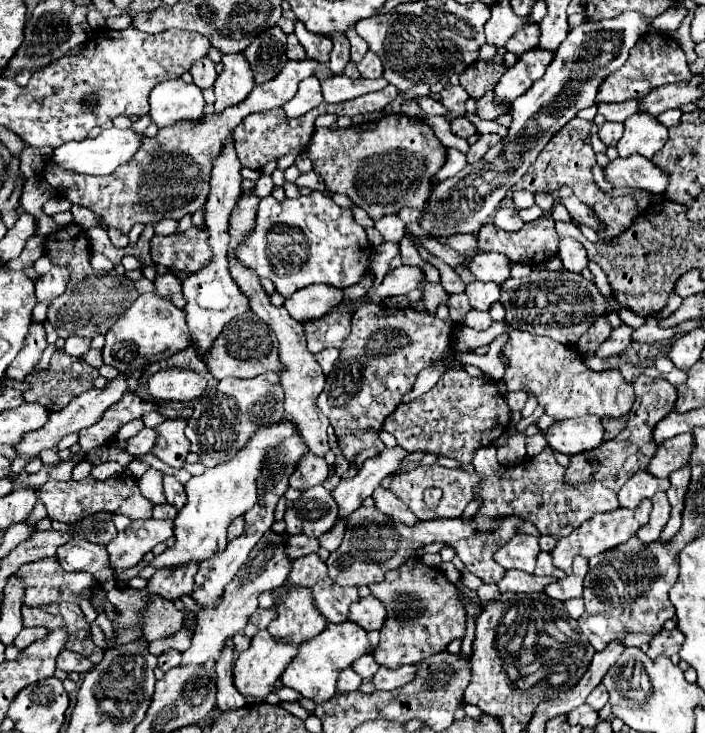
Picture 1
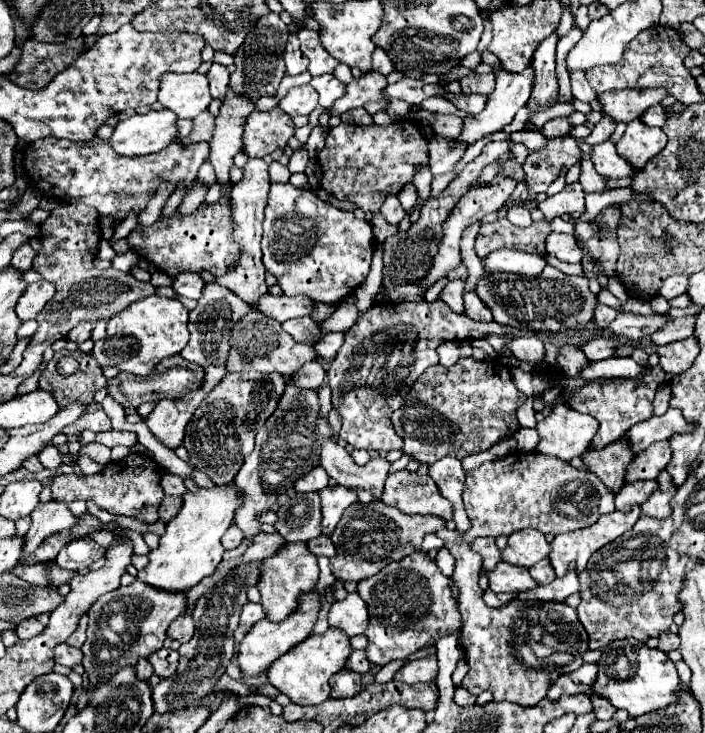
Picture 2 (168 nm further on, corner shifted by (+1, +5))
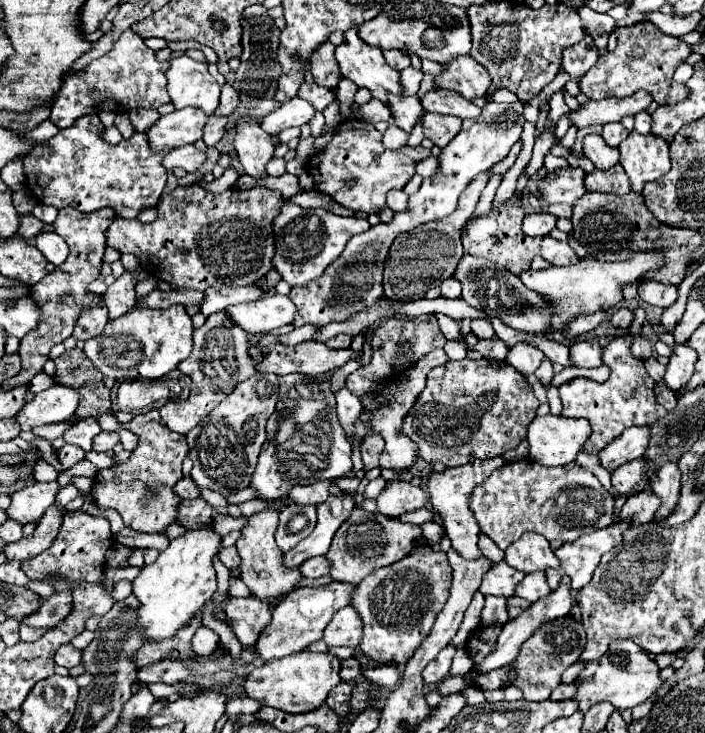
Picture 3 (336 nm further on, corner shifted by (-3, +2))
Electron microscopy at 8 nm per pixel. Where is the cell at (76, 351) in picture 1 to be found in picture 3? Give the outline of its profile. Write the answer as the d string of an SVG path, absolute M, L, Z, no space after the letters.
M95 307L95 309L89 309L89 311L83 311L79 317L77 317L77 325L75 325L75 331L73 331L73 337L77 341L87 341L91 337L97 337L97 333L103 331L103 327L107 325L107 307Z

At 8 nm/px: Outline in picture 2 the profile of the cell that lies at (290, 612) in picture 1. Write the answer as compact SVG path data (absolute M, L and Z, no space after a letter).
M285 542L279 552L275 552L271 558L263 560L263 566L259 568L259 582L257 590L261 594L261 606L271 620L283 620L295 606L299 606L299 598L303 592L309 592L317 580L319 580L319 566L317 558L307 550L307 544L291 544Z

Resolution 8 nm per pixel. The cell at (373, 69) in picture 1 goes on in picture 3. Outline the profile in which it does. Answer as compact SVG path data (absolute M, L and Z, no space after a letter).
M383 51L383 57L385 57L387 65L391 65L393 69L399 69L399 71L403 71L405 67L411 65L409 55L405 55L401 51Z

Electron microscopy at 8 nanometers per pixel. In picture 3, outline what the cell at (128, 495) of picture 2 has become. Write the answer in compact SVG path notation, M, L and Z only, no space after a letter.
M153 409L125 423L125 429L139 435L137 449L131 453L129 461L101 469L91 487L91 497L97 507L119 511L127 527L143 533L163 533L165 527L175 521L181 499L175 495L173 485L183 477L181 463L189 451L185 435L169 431L159 421L159 411Z

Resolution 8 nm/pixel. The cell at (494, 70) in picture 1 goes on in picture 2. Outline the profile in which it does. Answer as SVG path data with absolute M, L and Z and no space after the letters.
M471 72L469 76L465 76L461 80L461 88L463 88L463 94L491 94L493 92L493 86L495 86L495 74L475 74Z

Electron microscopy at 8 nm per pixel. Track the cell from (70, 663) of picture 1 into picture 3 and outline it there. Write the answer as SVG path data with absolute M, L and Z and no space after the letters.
M61 645L55 653L55 663L71 669L81 663L81 651L77 651L73 645Z

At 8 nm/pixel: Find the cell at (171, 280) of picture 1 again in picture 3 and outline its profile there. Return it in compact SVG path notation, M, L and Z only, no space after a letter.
M207 287L203 291L203 305L199 307L203 315L211 315L215 311L227 309L229 305L255 301L263 297L263 293L265 291L261 287Z

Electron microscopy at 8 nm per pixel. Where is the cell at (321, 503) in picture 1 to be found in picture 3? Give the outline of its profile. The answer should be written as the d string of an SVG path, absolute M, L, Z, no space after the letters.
M289 503L283 507L279 517L279 527L275 533L275 541L281 551L293 549L299 541L311 535L317 523L315 505L295 505Z

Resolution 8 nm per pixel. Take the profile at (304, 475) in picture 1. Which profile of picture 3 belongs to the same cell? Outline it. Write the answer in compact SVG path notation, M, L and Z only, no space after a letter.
M327 479L315 481L311 485L297 485L291 489L289 499L299 505L319 505L319 503L327 501L329 487L331 487L331 481L327 481Z

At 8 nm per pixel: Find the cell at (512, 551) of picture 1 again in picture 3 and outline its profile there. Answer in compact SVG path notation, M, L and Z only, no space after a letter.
M523 533L519 541L507 547L505 561L523 573L559 567L559 559L549 547L549 541L539 537L539 533Z

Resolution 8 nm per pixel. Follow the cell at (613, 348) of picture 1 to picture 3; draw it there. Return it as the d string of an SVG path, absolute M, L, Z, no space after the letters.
M583 339L571 347L571 361L577 367L603 365L603 347L597 339Z

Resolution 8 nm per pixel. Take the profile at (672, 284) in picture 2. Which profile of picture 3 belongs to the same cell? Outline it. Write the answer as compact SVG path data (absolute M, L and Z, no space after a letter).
M641 281L639 283L639 297L655 307L669 307L677 301L677 287L663 285L657 281Z

